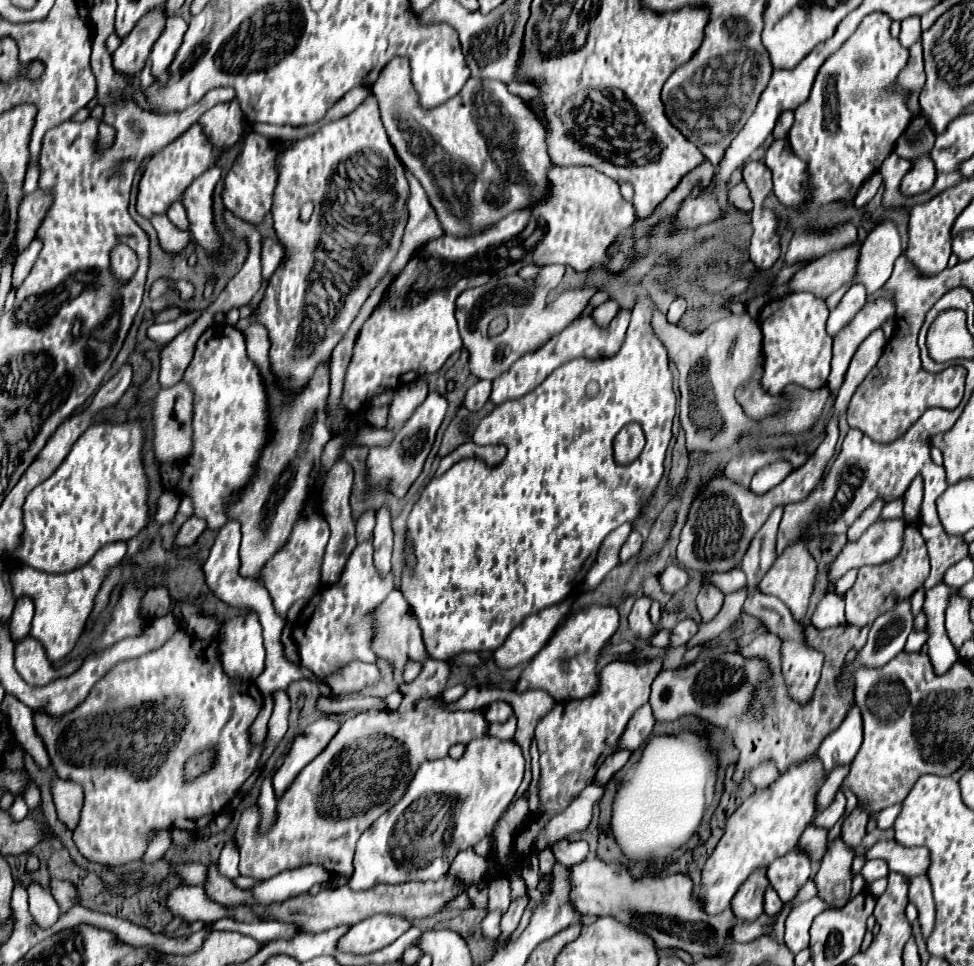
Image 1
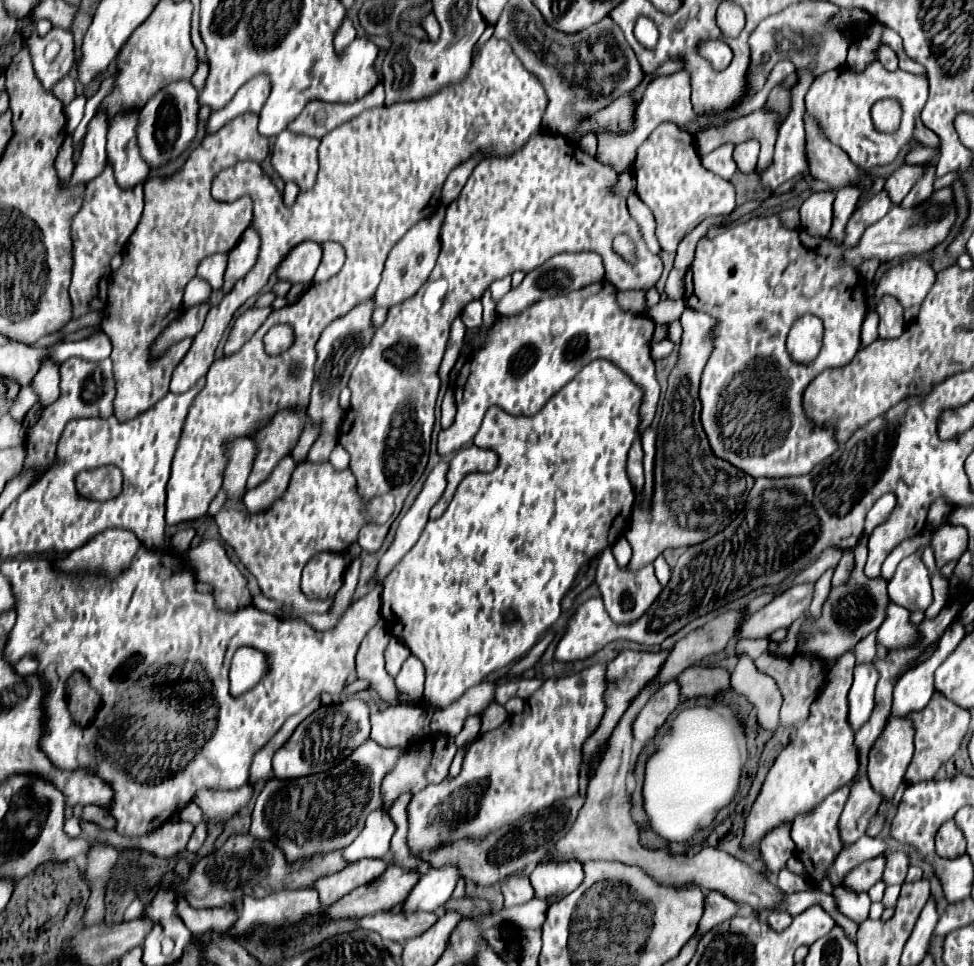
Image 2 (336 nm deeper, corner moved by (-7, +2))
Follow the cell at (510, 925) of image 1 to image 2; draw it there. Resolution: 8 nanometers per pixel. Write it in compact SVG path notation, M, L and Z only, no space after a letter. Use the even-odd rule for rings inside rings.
M569 860L561 864L545 862L531 872L529 880L531 880L531 886L535 888L535 898L541 898L547 904L553 904L555 900L561 900L581 884L583 868L581 868L581 862L577 860Z

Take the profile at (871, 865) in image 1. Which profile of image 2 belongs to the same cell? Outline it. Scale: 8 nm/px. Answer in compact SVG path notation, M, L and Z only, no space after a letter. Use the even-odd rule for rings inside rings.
M887 852L887 868L883 872L885 884L903 884L909 868L909 858L905 852Z

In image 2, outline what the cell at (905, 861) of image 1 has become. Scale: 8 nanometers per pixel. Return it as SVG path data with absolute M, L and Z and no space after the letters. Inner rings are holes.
M835 886L833 888L833 898L835 898L837 910L843 916L851 918L857 924L861 924L861 922L867 920L869 906L871 906L871 898L867 892L851 892L851 888Z

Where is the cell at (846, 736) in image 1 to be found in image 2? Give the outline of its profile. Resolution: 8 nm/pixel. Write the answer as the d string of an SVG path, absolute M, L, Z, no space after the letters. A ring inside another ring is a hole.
M873 664L855 666L855 680L849 690L849 724L857 732L871 716L875 708L875 684L877 670Z

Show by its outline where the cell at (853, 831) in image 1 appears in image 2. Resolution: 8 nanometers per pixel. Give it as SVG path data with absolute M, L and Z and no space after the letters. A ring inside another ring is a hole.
M891 718L869 752L869 782L883 800L891 800L903 782L913 756L913 726L905 718Z

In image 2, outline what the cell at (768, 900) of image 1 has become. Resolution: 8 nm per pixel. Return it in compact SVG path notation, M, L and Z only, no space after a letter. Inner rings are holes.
M779 910L779 912L771 912L769 914L769 918L767 918L767 922L769 922L769 926L771 928L775 928L775 930L783 930L783 928L787 928L789 924L791 924L791 914L787 912L787 910Z

